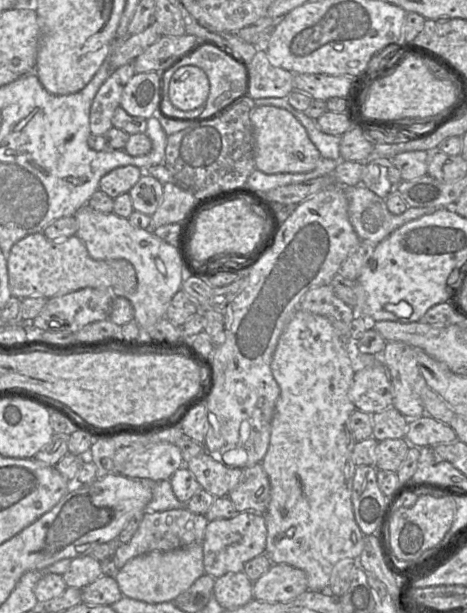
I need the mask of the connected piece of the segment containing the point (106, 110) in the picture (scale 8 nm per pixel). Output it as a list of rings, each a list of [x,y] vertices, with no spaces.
[[[135,61],[114,69],[96,93],[90,109],[89,124],[93,135],[104,135],[112,128],[112,117],[120,106],[123,89],[135,74]]]

